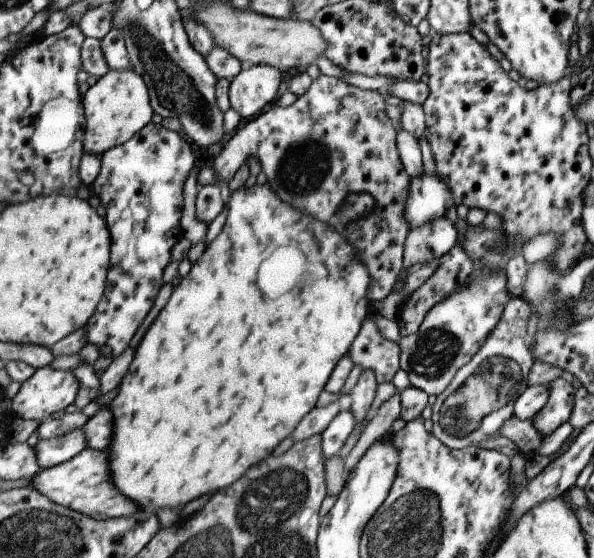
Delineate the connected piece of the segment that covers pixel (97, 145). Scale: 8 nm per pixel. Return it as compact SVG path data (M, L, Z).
M131 69L108 70L81 97L85 119L82 152L90 155L101 156L127 142L150 122L153 114L146 84Z

